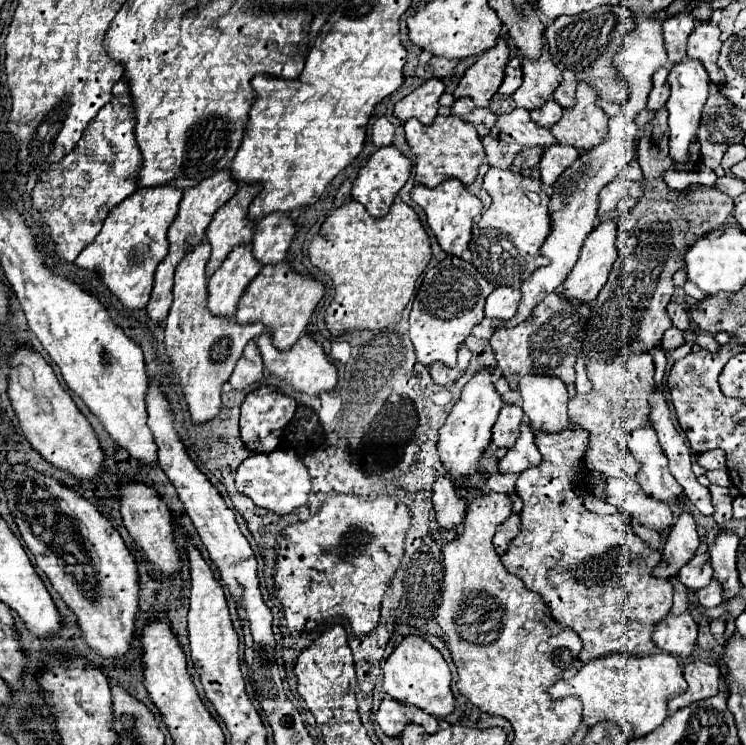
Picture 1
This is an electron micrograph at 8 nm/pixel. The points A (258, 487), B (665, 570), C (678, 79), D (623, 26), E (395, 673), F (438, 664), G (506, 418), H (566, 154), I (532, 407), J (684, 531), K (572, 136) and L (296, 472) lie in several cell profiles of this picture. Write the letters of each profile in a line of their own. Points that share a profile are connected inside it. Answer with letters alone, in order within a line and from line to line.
A L
B J
C
D
E F
G
H
I
K

